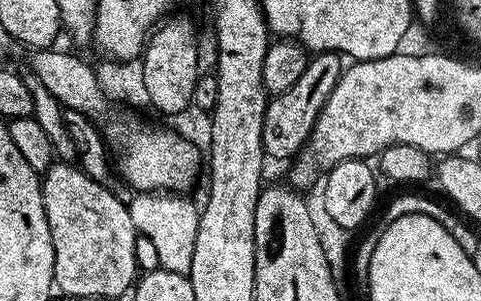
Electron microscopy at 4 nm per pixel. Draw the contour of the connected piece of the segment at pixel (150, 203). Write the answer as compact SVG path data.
M158 191L152 195L134 196L134 201L128 202L131 223L135 223L138 234L146 237L155 247L155 252L159 255L160 268L176 273L189 274L191 271L191 259L195 259L195 239L197 238L197 229L199 227L199 209L193 206L188 196L170 195L164 191Z

